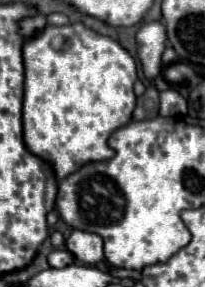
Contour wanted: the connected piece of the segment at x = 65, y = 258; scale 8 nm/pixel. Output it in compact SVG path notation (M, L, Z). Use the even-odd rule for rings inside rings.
M57 249L49 255L49 265L55 267L55 269L61 269L61 267L67 267L75 261L75 257L67 251L67 249Z

